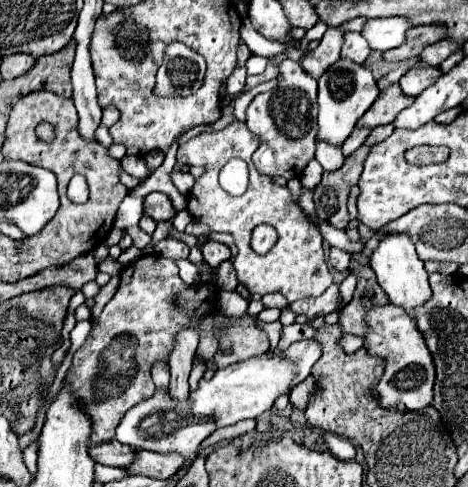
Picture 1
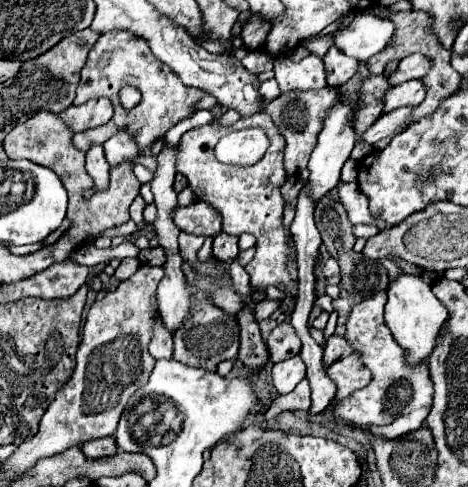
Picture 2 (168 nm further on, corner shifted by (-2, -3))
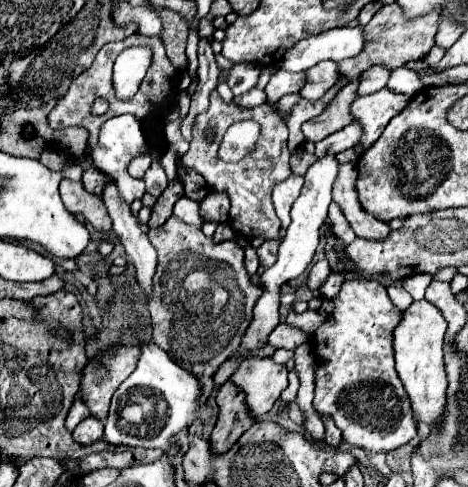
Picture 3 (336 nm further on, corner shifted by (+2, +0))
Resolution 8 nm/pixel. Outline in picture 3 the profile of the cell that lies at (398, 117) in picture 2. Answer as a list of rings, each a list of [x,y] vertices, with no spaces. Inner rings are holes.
[[[358,123],[346,125],[344,129],[340,129],[340,131],[332,133],[330,137],[316,143],[316,157],[322,157],[322,153],[346,151],[346,149],[358,145],[360,139],[362,139],[362,125],[358,125]]]

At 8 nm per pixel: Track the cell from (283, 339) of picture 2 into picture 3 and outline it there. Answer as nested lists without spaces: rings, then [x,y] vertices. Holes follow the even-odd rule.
[[[278,323],[268,337],[268,345],[272,345],[274,349],[296,349],[302,343],[306,343],[306,339],[308,335],[298,331],[296,327],[288,323]]]

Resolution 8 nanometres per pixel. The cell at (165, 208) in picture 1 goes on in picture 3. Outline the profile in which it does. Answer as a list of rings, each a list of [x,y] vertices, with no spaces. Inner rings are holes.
[[[208,193],[202,201],[200,201],[200,215],[202,219],[208,223],[222,223],[222,221],[228,221],[228,209],[230,209],[230,203],[226,201],[226,195],[224,193]]]

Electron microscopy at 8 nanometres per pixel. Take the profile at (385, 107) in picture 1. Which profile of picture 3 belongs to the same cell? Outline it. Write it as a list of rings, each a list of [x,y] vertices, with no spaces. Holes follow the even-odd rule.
[[[352,79],[332,99],[330,109],[326,109],[326,113],[322,113],[322,115],[318,115],[318,117],[314,117],[302,125],[302,133],[304,133],[306,141],[318,143],[324,137],[328,137],[328,135],[340,131],[342,127],[350,125],[354,121],[354,117],[350,113],[350,105],[356,99],[358,99],[358,79]]]

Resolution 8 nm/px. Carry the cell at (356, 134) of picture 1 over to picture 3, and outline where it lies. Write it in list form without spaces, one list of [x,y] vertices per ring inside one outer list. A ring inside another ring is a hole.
[[[332,202],[328,209],[328,218],[332,223],[332,230],[336,233],[337,237],[340,237],[347,245],[354,241],[357,236],[353,232],[339,206]]]

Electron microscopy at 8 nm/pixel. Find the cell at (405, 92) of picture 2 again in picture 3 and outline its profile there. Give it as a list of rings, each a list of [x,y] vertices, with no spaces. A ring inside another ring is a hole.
[[[382,89],[374,95],[364,95],[354,101],[354,105],[352,105],[354,119],[358,123],[362,123],[362,127],[364,127],[364,135],[360,141],[362,147],[360,145],[356,147],[358,153],[368,149],[382,135],[382,129],[388,125],[388,121],[396,113],[400,113],[406,107],[408,99],[410,97],[406,97],[404,93]]]

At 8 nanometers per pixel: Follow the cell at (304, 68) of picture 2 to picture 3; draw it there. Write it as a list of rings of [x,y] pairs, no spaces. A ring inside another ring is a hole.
[[[278,69],[268,85],[266,85],[266,101],[268,103],[276,103],[282,95],[288,95],[288,93],[298,93],[306,83],[306,75],[304,73],[290,73],[290,71],[284,71],[284,69]]]

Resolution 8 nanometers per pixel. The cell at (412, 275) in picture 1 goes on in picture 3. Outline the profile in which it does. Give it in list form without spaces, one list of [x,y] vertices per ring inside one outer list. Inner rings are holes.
[[[422,299],[422,301],[410,303],[410,307],[402,311],[400,323],[394,329],[396,371],[412,401],[416,421],[424,421],[426,425],[436,425],[446,405],[446,371],[442,361],[442,345],[444,345],[446,327],[448,323],[442,317],[440,309],[430,305],[426,299]]]

